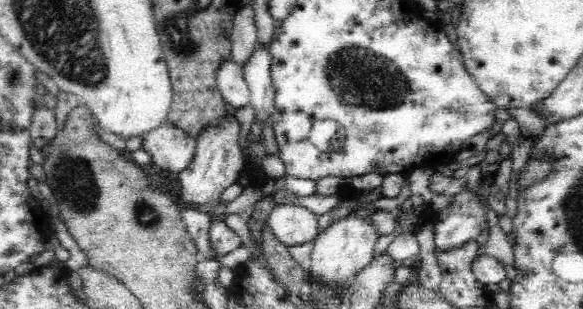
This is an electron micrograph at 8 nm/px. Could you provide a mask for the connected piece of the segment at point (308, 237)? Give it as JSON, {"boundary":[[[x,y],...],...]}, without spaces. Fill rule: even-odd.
{"boundary":[[[277,204],[266,225],[285,246],[312,241],[318,232],[318,215],[299,205]]]}

